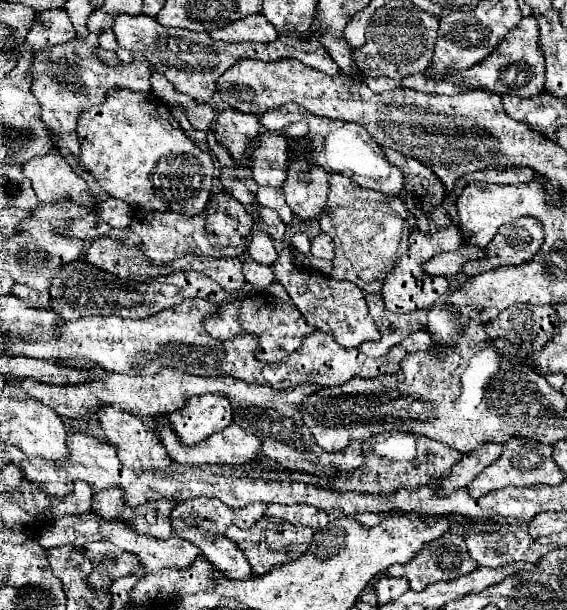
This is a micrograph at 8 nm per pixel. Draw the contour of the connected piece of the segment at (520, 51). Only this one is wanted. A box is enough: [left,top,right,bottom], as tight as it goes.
[402,18,544,96]

